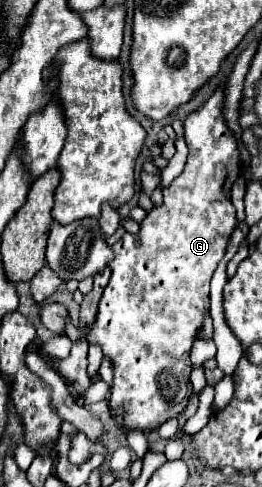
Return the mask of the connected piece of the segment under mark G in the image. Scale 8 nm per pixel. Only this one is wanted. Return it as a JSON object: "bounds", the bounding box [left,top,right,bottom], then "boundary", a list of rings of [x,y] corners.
{"bounds":[87,87,241,433],"boundary":[[[219,87],[201,109],[187,115],[185,143],[189,147],[189,157],[183,173],[163,189],[163,205],[153,207],[155,211],[147,213],[141,223],[141,231],[137,235],[125,233],[111,247],[115,253],[115,259],[109,263],[111,279],[103,291],[97,319],[87,329],[87,341],[99,343],[103,353],[113,361],[115,379],[111,385],[109,407],[115,423],[125,433],[133,429],[157,429],[167,419],[177,417],[187,407],[187,399],[193,391],[189,383],[189,351],[197,331],[201,329],[203,313],[209,309],[209,281],[237,223],[235,207],[229,197],[231,185],[239,177],[241,167],[237,143],[225,125],[221,105],[223,87]]]}

